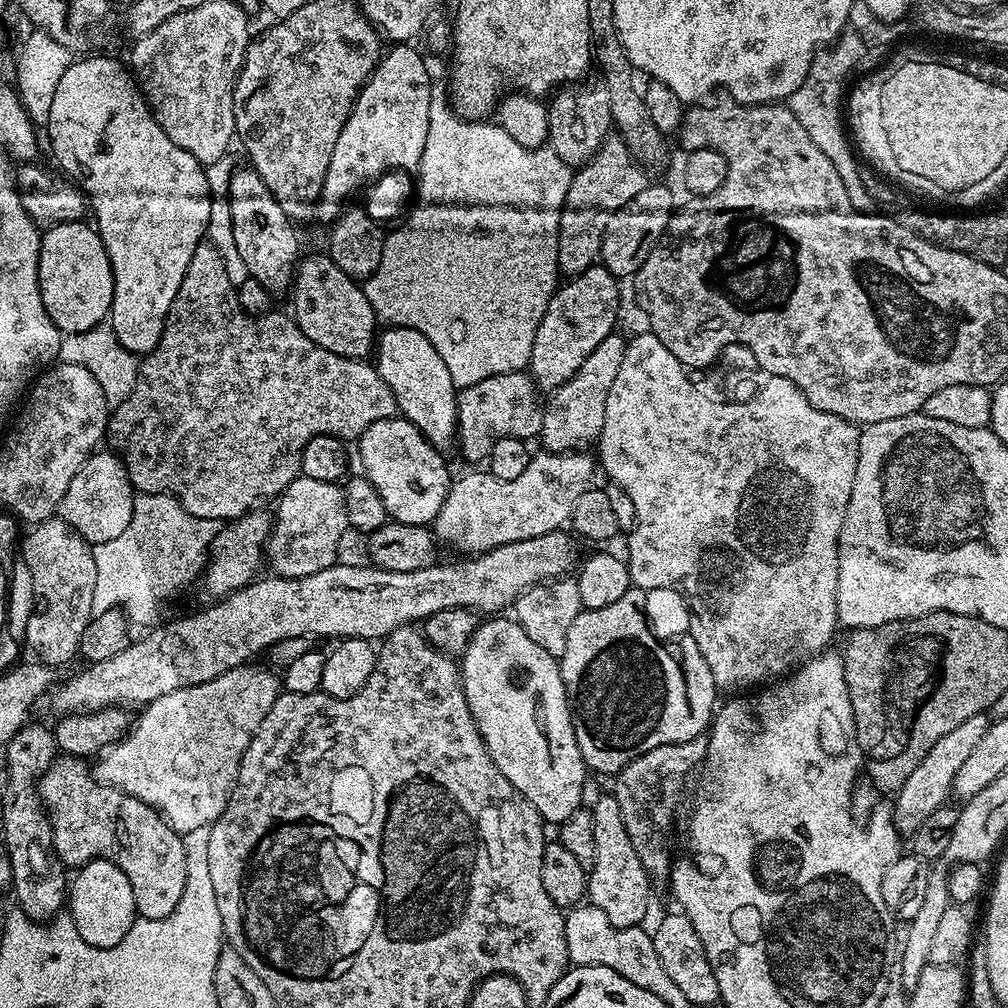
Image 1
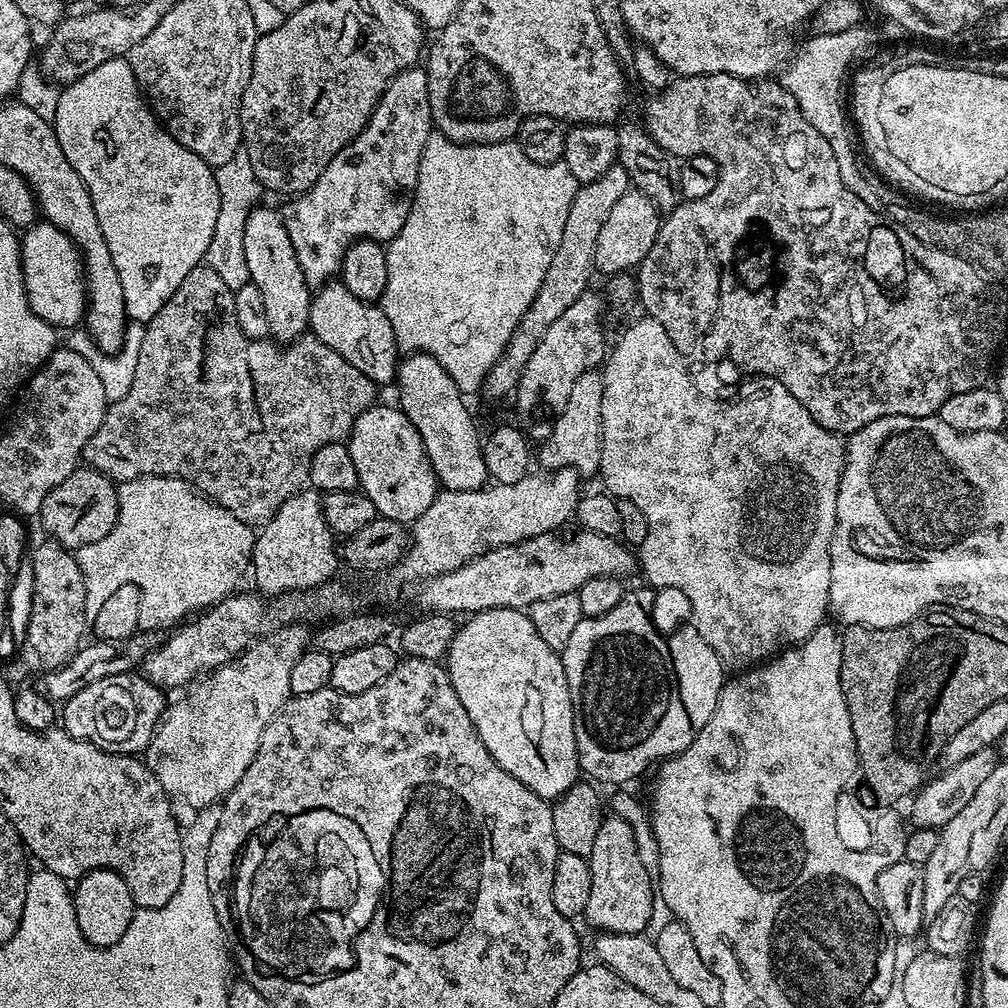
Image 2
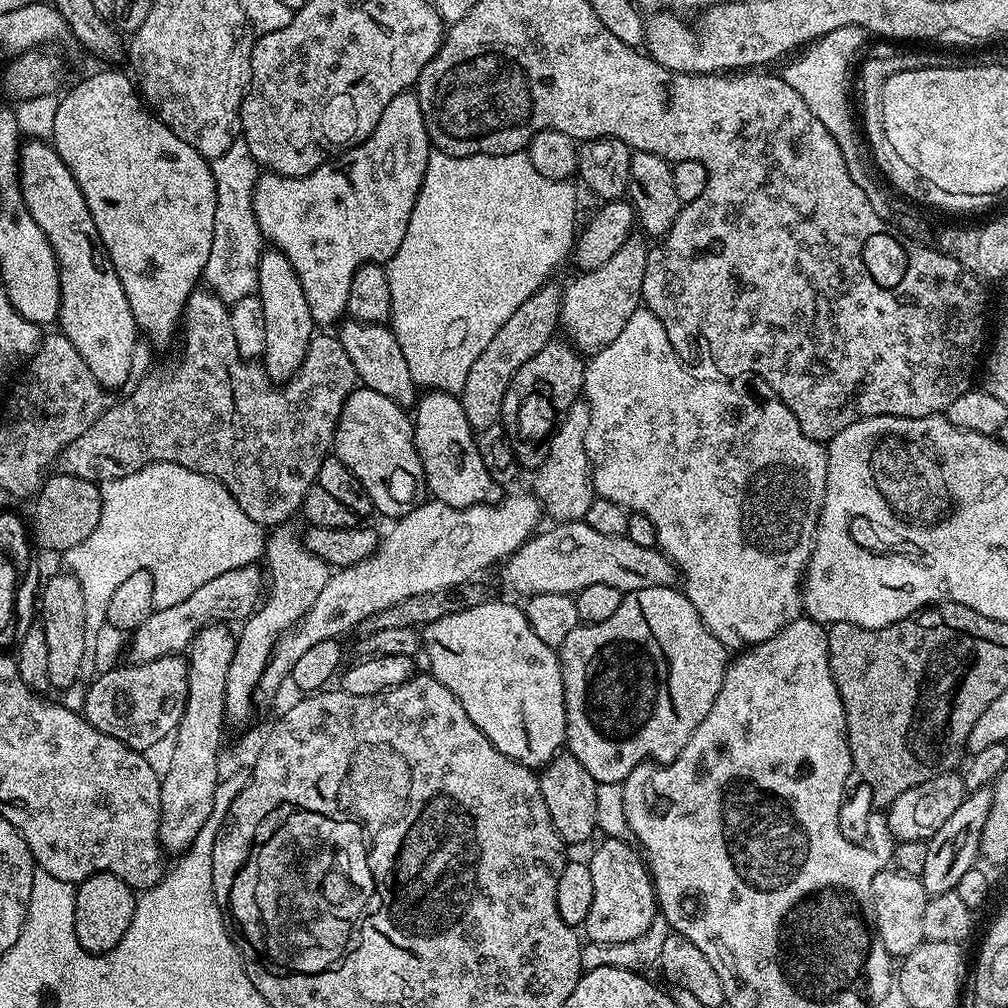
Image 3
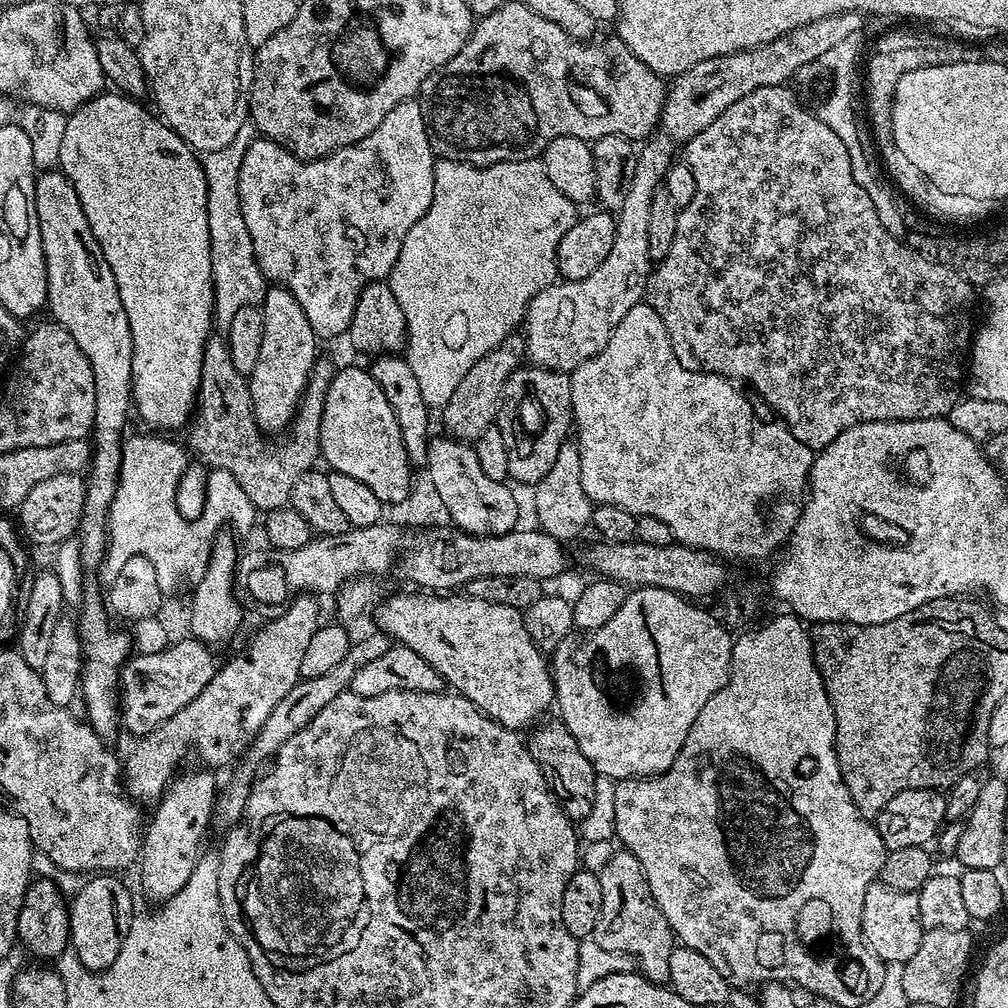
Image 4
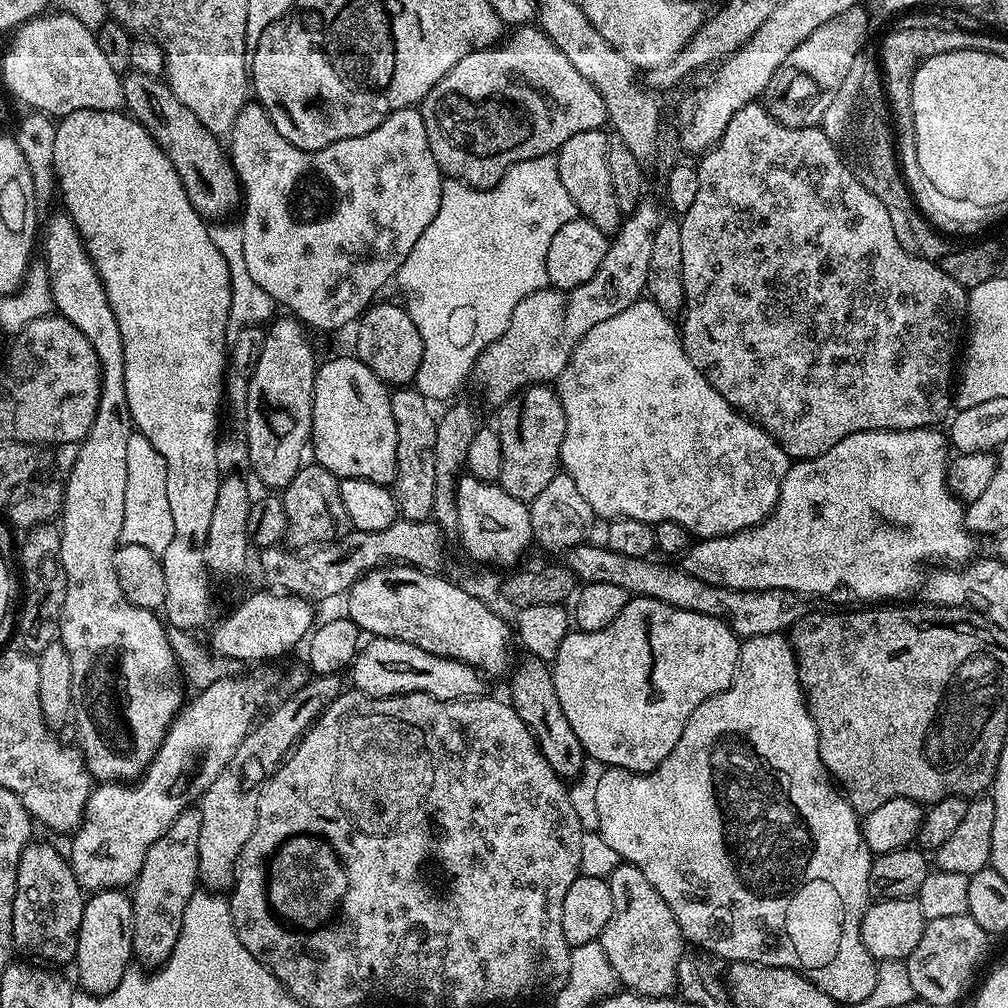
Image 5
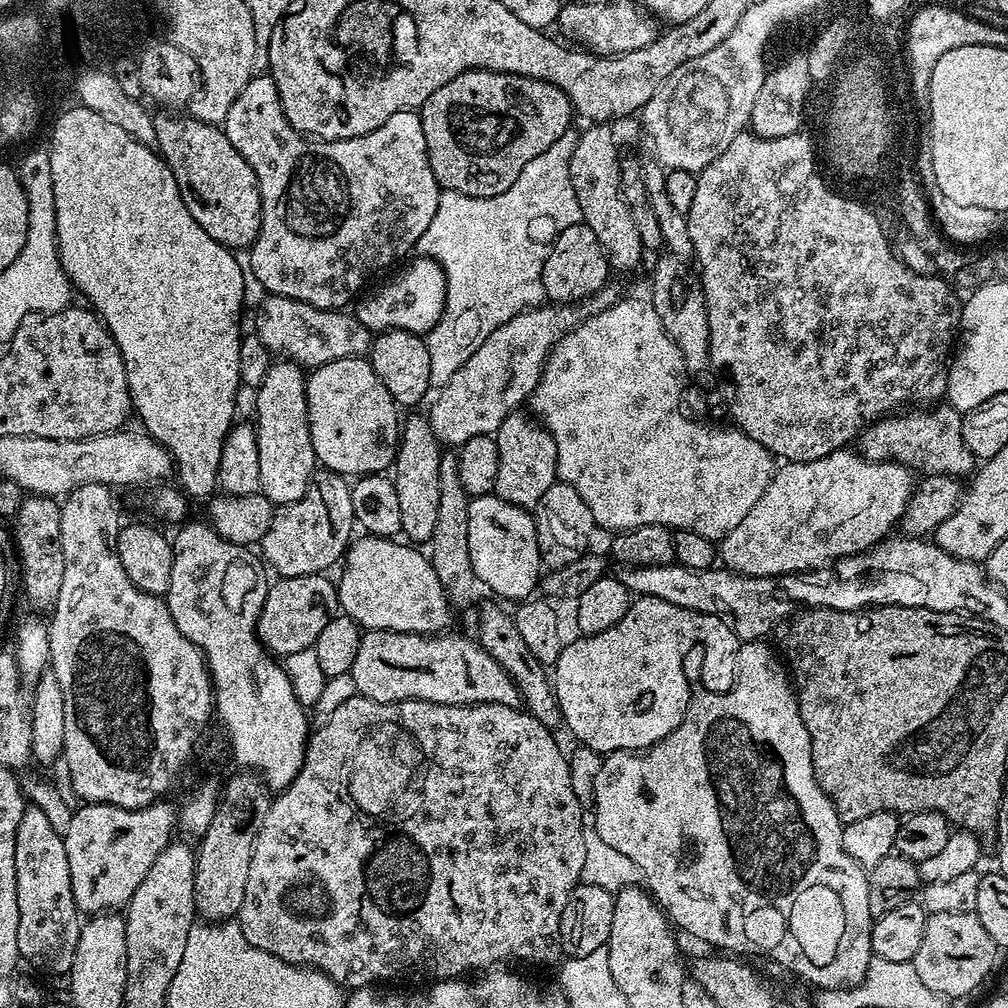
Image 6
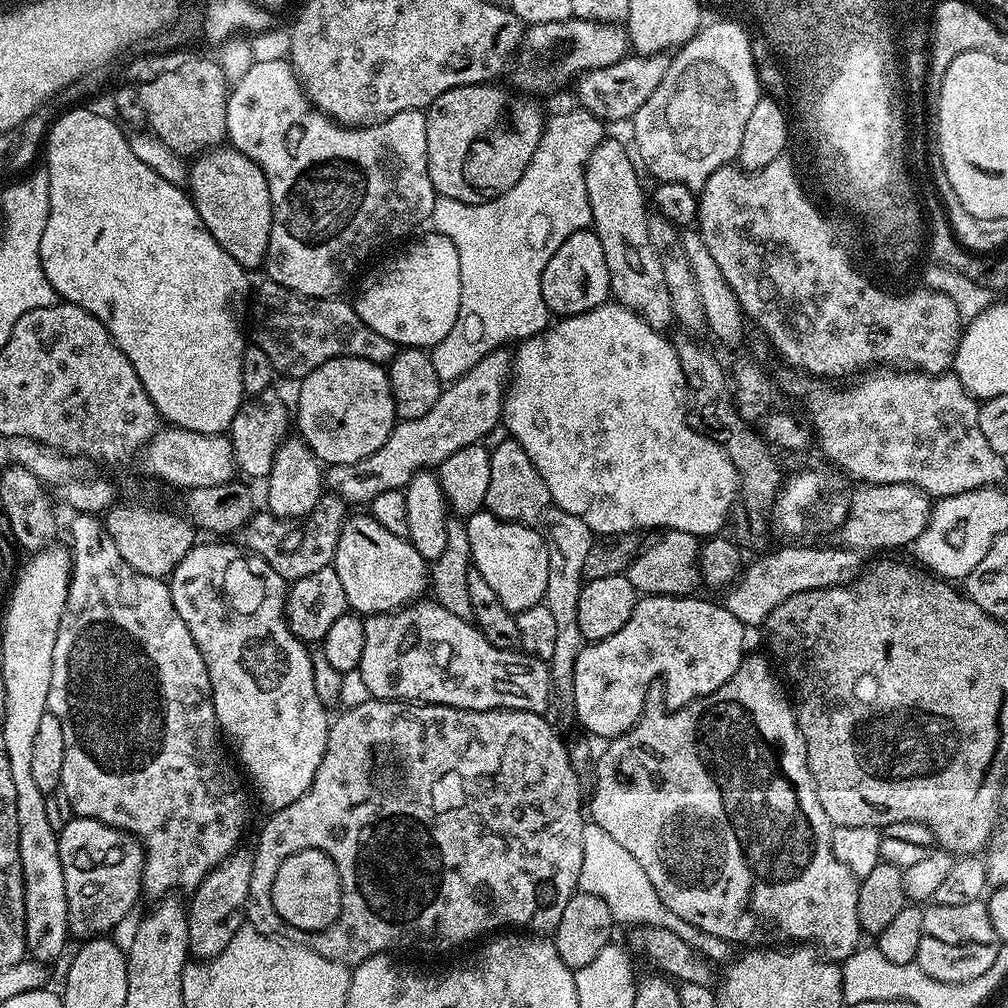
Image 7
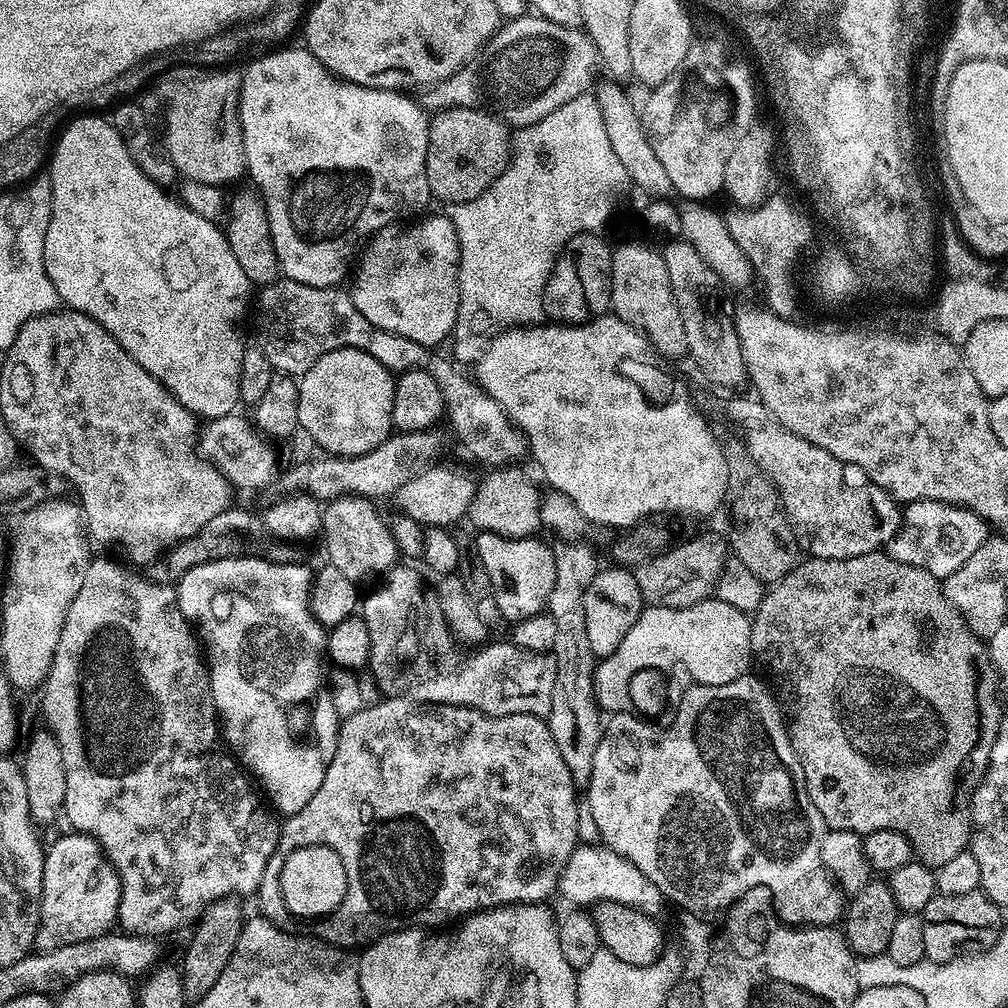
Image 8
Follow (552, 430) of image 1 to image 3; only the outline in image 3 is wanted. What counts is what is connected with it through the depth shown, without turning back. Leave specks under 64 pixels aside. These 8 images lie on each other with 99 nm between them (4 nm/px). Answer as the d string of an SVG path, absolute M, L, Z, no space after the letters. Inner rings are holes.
M581 398L569 406L564 421L554 429L548 440L548 453L540 468L535 469L536 489L534 495L540 501L541 509L548 512L556 522L583 520L590 502L594 498L592 486L592 464L588 461L586 434L590 426L590 406Z

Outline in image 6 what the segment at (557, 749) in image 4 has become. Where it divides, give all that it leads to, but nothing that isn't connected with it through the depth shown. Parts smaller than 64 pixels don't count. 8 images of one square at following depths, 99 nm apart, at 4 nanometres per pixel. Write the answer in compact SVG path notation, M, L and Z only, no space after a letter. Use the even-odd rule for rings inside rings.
M499 603L496 604L488 604L480 612L478 643L486 650L486 654L490 654L490 658L494 658L494 662L498 662L498 666L508 671L510 678L518 686L520 699L526 711L534 718L538 718L538 722L555 729L561 723L562 717L553 681L549 673L548 676L544 673L547 672L545 665L536 663L536 659L530 654L530 649L527 648L522 634L518 631L513 613L499 608L499 606L504 607Z

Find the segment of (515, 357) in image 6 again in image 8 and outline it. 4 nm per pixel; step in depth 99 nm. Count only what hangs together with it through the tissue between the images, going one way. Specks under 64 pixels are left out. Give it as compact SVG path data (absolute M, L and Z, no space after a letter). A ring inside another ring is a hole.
M427 428L421 432L397 431L365 456L320 454L317 460L304 460L301 464L294 465L289 472L281 471L278 484L280 480L285 493L307 492L321 502L337 500L343 496L377 498L376 496L388 496L391 492L393 495L399 493L400 488L410 482L410 478L414 478L439 457L436 455L443 444L444 436L440 430Z

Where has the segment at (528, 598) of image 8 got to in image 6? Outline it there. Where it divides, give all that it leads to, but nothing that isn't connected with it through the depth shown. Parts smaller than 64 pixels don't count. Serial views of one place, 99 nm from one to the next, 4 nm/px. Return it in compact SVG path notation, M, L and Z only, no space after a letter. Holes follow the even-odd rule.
M495 494L471 497L468 509L470 510L470 562L474 565L477 581L483 587L485 584L494 595L501 596L501 598L496 597L501 601L523 602L529 599L537 591L542 579L540 547L533 513L527 508L514 506Z

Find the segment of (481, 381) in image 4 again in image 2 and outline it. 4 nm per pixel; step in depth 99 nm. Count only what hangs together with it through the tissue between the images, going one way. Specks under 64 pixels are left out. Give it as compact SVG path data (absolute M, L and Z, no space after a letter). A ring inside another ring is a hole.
M620 163L613 164L606 174L594 178L594 182L581 184L574 194L574 202L570 202L570 214L566 214L566 226L562 226L562 239L558 241L558 250L554 250L554 258L550 258L550 266L546 270L546 278L542 278L542 286L538 286L538 294L534 294L534 302L522 314L522 322L518 322L515 334L505 346L504 352L494 362L494 366L484 376L482 396L488 400L500 400L503 396L511 397L516 391L516 383L520 381L526 362L530 362L530 354L538 350L538 342L550 330L550 326L583 292L589 291L588 284L596 272L594 262L594 246L598 244L598 233L602 230L602 222L606 222L606 214L626 194L630 181L626 170Z

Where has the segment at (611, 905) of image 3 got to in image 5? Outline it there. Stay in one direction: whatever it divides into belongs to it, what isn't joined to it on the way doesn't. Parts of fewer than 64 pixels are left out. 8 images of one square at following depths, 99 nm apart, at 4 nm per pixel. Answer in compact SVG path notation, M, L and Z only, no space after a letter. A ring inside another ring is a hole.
M622 862L607 877L610 886L610 898L614 898L614 914L610 922L606 922L606 930L600 935L600 945L610 958L610 966L616 971L617 981L627 991L636 992L640 996L650 998L672 998L678 992L678 962L686 954L686 941L674 914L670 914L670 906L662 899L662 894L650 886L646 874L630 863Z

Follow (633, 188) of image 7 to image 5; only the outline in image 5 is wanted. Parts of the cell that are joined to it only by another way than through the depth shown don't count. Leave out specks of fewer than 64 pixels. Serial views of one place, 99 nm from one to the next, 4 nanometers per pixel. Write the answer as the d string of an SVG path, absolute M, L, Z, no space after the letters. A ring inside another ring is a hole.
M595 128L574 134L574 138L566 138L566 142L555 153L558 166L558 178L562 178L562 186L566 186L566 194L574 198L577 213L583 219L594 222L598 230L606 234L615 233L620 227L622 213L618 206L618 198L614 194L614 182L610 182L610 166L606 162L608 153L607 131Z

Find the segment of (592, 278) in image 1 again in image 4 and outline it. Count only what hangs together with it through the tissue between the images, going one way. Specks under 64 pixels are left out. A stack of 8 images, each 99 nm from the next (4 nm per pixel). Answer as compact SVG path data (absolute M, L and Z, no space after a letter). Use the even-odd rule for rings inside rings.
M521 366L510 374L500 399L500 412L496 415L495 427L502 430L506 438L506 458L510 458L509 477L520 484L535 486L554 466L560 445L569 439L574 428L572 419L572 377L566 372L555 372L535 366Z

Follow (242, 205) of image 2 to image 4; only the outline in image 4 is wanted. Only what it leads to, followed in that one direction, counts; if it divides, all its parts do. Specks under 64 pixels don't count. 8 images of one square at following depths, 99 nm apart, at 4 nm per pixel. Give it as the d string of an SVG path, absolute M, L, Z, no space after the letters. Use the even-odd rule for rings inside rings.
M249 120L242 124L229 145L205 153L201 161L207 184L207 226L210 228L211 276L215 288L214 326L222 334L227 333L229 321L244 306L261 305L268 289L268 281L257 264L250 230L242 217L238 186L246 150L257 136L256 124Z

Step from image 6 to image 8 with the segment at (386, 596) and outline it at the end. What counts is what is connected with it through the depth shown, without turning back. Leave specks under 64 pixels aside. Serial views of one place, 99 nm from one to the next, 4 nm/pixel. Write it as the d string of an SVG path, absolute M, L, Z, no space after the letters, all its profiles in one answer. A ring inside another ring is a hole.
M343 496L327 501L322 508L322 537L324 548L328 551L327 563L338 567L355 582L368 580L371 576L379 577L398 564L398 553L388 529L388 520L380 517L379 510L372 504L375 503L371 499L362 496Z

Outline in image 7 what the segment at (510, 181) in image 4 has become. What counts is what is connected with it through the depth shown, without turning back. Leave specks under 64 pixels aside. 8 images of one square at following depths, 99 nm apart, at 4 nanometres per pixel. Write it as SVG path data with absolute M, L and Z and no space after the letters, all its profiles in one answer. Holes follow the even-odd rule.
M583 110L575 111L547 117L544 133L538 142L538 150L534 150L530 166L526 166L522 178L518 178L518 182L510 190L485 204L463 204L445 196L437 196L434 202L431 227L454 242L462 278L462 294L454 330L450 330L450 334L446 334L446 338L442 338L442 342L438 342L430 352L434 370L438 370L441 382L457 380L471 370L487 352L507 345L507 340L526 340L549 327L550 313L542 298L542 270L546 270L546 262L554 258L558 246L562 246L562 242L566 242L570 234L592 227L592 211L584 171L592 151L606 138L605 125L597 116Z

